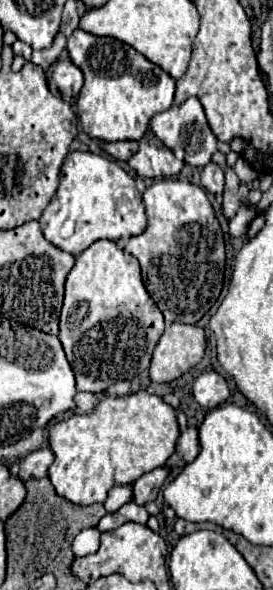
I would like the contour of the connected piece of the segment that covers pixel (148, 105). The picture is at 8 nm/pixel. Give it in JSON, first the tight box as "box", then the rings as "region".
{"box":[66,30,176,142],"region":[[[74,30],[66,48],[70,60],[84,72],[84,86],[76,106],[88,136],[104,142],[140,140],[148,130],[150,118],[172,106],[176,80],[132,46],[116,38],[100,38],[84,30]]]}

